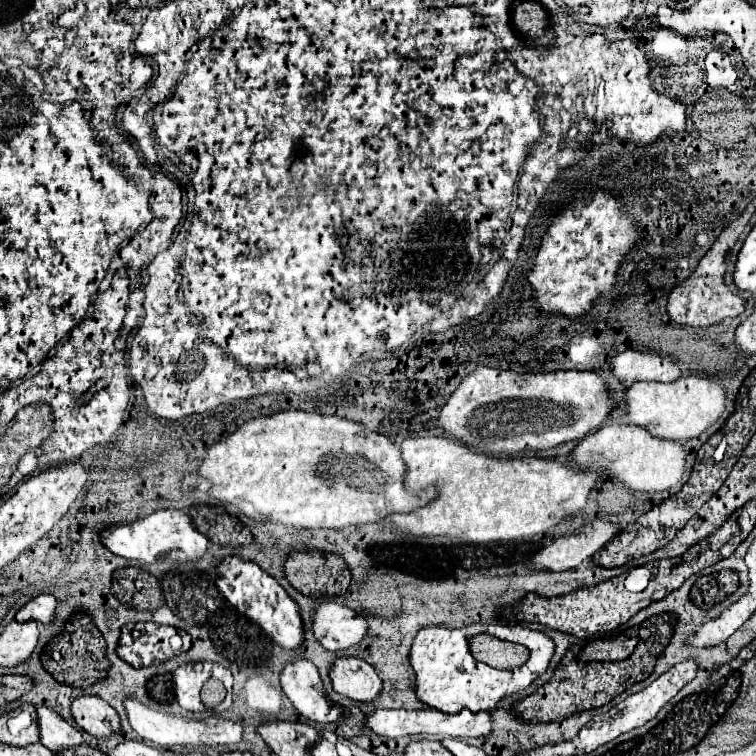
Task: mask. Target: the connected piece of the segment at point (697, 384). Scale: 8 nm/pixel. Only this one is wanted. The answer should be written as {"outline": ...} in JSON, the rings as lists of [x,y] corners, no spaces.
{"outline":[[[682,377],[674,383],[646,381],[634,383],[626,391],[626,421],[646,427],[652,435],[684,441],[700,437],[706,429],[710,429],[720,415],[724,413],[726,391],[720,383],[704,379],[704,377]]]}

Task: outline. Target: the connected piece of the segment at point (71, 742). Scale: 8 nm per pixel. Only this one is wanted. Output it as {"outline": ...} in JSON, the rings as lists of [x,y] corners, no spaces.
{"outline":[[[36,705],[36,715],[38,715],[38,729],[40,729],[40,743],[50,751],[72,749],[84,743],[80,731],[50,707]]]}

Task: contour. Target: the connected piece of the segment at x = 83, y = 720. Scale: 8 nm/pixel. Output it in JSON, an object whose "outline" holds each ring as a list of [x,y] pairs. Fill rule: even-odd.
{"outline":[[[80,695],[72,701],[70,709],[76,725],[94,737],[106,737],[114,733],[112,727],[120,725],[118,713],[98,695]]]}

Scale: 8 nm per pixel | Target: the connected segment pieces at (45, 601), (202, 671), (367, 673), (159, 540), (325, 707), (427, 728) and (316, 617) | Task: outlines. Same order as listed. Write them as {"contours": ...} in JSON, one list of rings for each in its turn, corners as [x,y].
{"contours":[[[[38,595],[32,601],[28,601],[22,609],[16,613],[16,621],[38,621],[38,623],[50,623],[54,619],[56,611],[56,599],[52,595]]],[[[198,661],[198,663],[182,663],[174,671],[174,693],[180,707],[186,711],[204,711],[204,703],[200,701],[200,687],[204,681],[212,675],[212,663],[210,661]]],[[[338,657],[330,665],[328,675],[332,689],[354,701],[372,701],[382,689],[382,681],[376,671],[358,657]]],[[[162,509],[162,511],[154,511],[146,517],[140,517],[132,523],[126,523],[126,525],[110,525],[108,529],[104,529],[100,533],[100,543],[108,551],[112,551],[114,555],[120,555],[124,559],[136,559],[136,561],[152,563],[160,555],[164,555],[168,551],[176,551],[176,549],[184,551],[184,555],[188,555],[188,557],[200,557],[206,553],[210,539],[196,531],[196,527],[192,525],[192,521],[186,513]]],[[[304,657],[282,667],[280,685],[298,713],[310,721],[334,723],[346,715],[346,711],[328,701],[324,685],[318,677],[318,669]]],[[[376,709],[376,713],[372,713],[364,725],[376,733],[376,735],[384,735],[384,737],[414,737],[414,735],[422,735],[422,737],[432,737],[432,735],[440,735],[440,737],[456,737],[456,739],[466,739],[466,737],[484,737],[490,733],[492,721],[490,721],[490,713],[488,711],[480,711],[480,713],[472,713],[468,709],[462,709],[458,713],[442,713],[436,709]]],[[[328,601],[312,611],[312,633],[330,651],[358,645],[366,637],[366,627],[368,621],[346,605]]]]}

